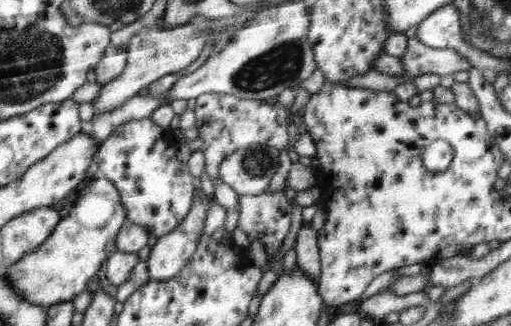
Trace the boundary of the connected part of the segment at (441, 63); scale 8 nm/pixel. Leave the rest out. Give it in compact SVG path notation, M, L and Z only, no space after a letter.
M409 37L407 50L400 57L404 71L413 78L423 74L438 74L440 77L447 77L459 70L468 71L472 66L468 58L461 57L457 50L447 48L429 48L417 37Z

